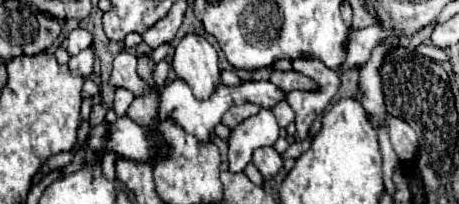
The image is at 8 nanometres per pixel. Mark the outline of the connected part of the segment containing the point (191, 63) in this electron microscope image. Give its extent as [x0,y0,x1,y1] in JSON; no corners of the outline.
[172,34,220,98]

